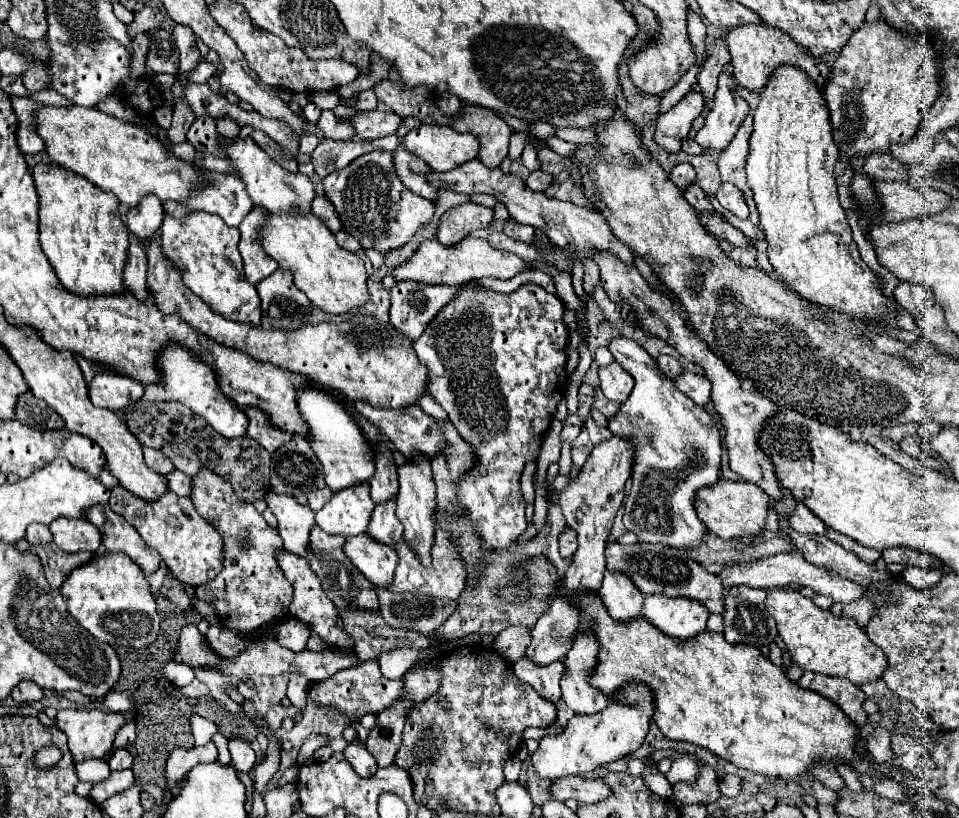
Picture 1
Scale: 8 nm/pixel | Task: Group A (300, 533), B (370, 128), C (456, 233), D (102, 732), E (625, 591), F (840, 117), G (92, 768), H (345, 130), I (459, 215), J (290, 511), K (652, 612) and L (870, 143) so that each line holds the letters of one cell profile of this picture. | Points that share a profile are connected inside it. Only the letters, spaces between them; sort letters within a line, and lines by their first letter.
A J
B
C I
D
E
F L
G
H
K

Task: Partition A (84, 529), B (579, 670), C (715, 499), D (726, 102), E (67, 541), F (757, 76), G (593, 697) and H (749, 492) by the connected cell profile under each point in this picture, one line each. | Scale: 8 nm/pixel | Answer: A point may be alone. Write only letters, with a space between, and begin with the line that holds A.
A E
B G
C H
D
F

